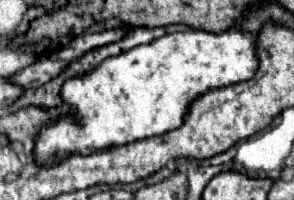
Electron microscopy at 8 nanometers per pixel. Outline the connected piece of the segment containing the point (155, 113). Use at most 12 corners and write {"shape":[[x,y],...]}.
{"shape":[[164,35],[70,77],[36,163],[178,129],[250,81],[258,35]]}

